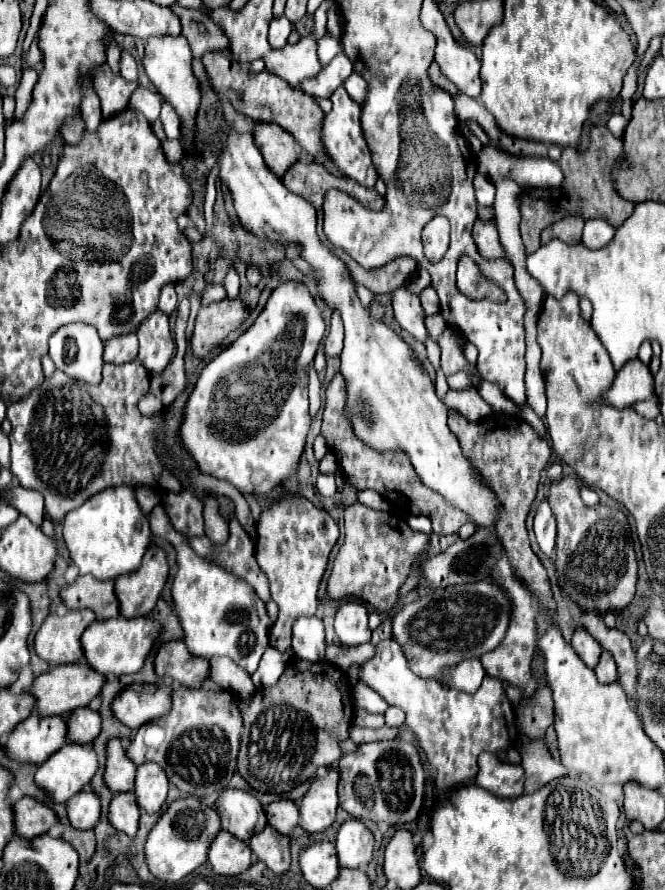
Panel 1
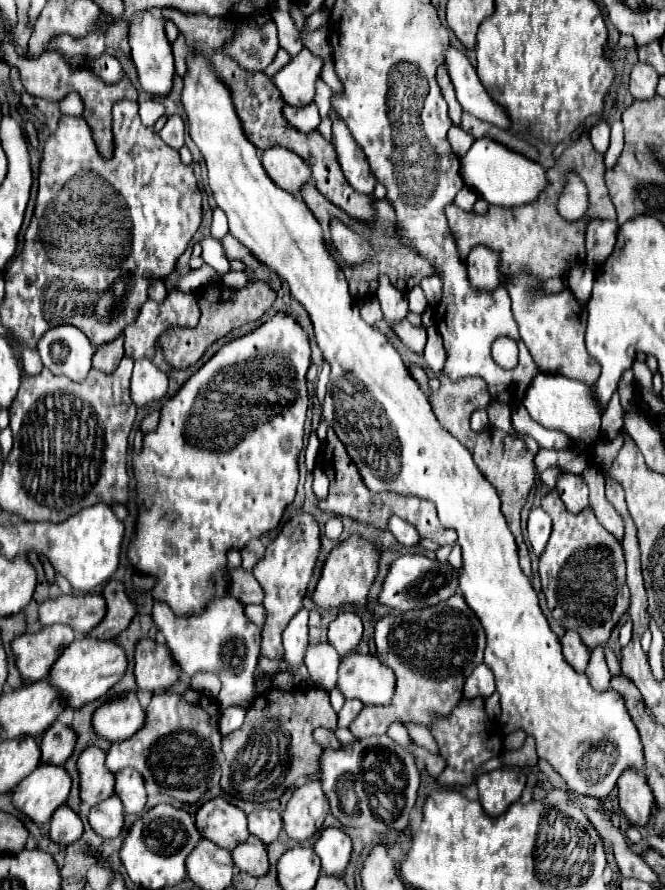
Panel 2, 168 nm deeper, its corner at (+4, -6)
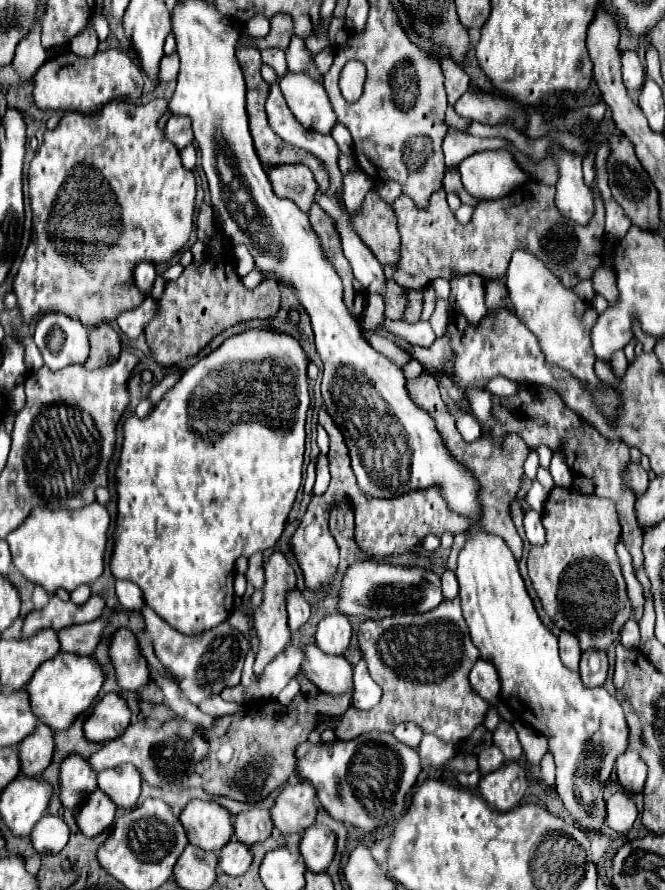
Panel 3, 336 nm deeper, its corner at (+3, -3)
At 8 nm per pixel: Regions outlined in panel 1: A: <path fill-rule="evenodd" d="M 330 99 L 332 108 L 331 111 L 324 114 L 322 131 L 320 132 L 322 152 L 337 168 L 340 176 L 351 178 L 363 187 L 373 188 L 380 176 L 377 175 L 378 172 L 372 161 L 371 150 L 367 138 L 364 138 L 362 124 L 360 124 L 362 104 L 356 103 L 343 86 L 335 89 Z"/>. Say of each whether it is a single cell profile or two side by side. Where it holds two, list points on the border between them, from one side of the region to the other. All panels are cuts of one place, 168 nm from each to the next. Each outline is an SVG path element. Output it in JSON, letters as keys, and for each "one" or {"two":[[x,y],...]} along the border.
{"A":"one"}

